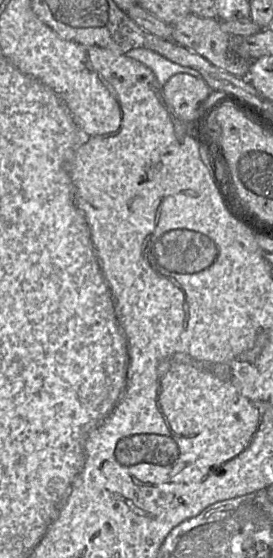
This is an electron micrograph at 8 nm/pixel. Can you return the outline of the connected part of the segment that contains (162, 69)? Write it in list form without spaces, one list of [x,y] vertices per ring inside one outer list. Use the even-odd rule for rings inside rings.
[[[146,48],[131,49],[125,55],[151,69],[161,86],[164,86],[176,74],[189,74],[193,77],[202,78],[196,69],[176,64]]]

